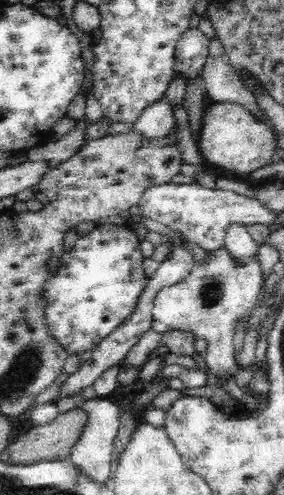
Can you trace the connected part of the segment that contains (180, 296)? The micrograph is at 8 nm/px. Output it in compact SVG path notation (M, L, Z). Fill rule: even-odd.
M226 247L211 251L211 255L203 261L195 261L192 270L176 285L165 287L160 290L153 303L152 317L154 321L161 322L168 327L168 331L178 330L191 332L194 338L204 338L208 342L204 352L207 368L212 370L216 376L235 376L239 365L234 358L234 335L239 323L244 316L255 306L261 289L263 288L264 277L262 277L262 265L258 259L252 259L245 265L238 265L236 259L230 255Z

